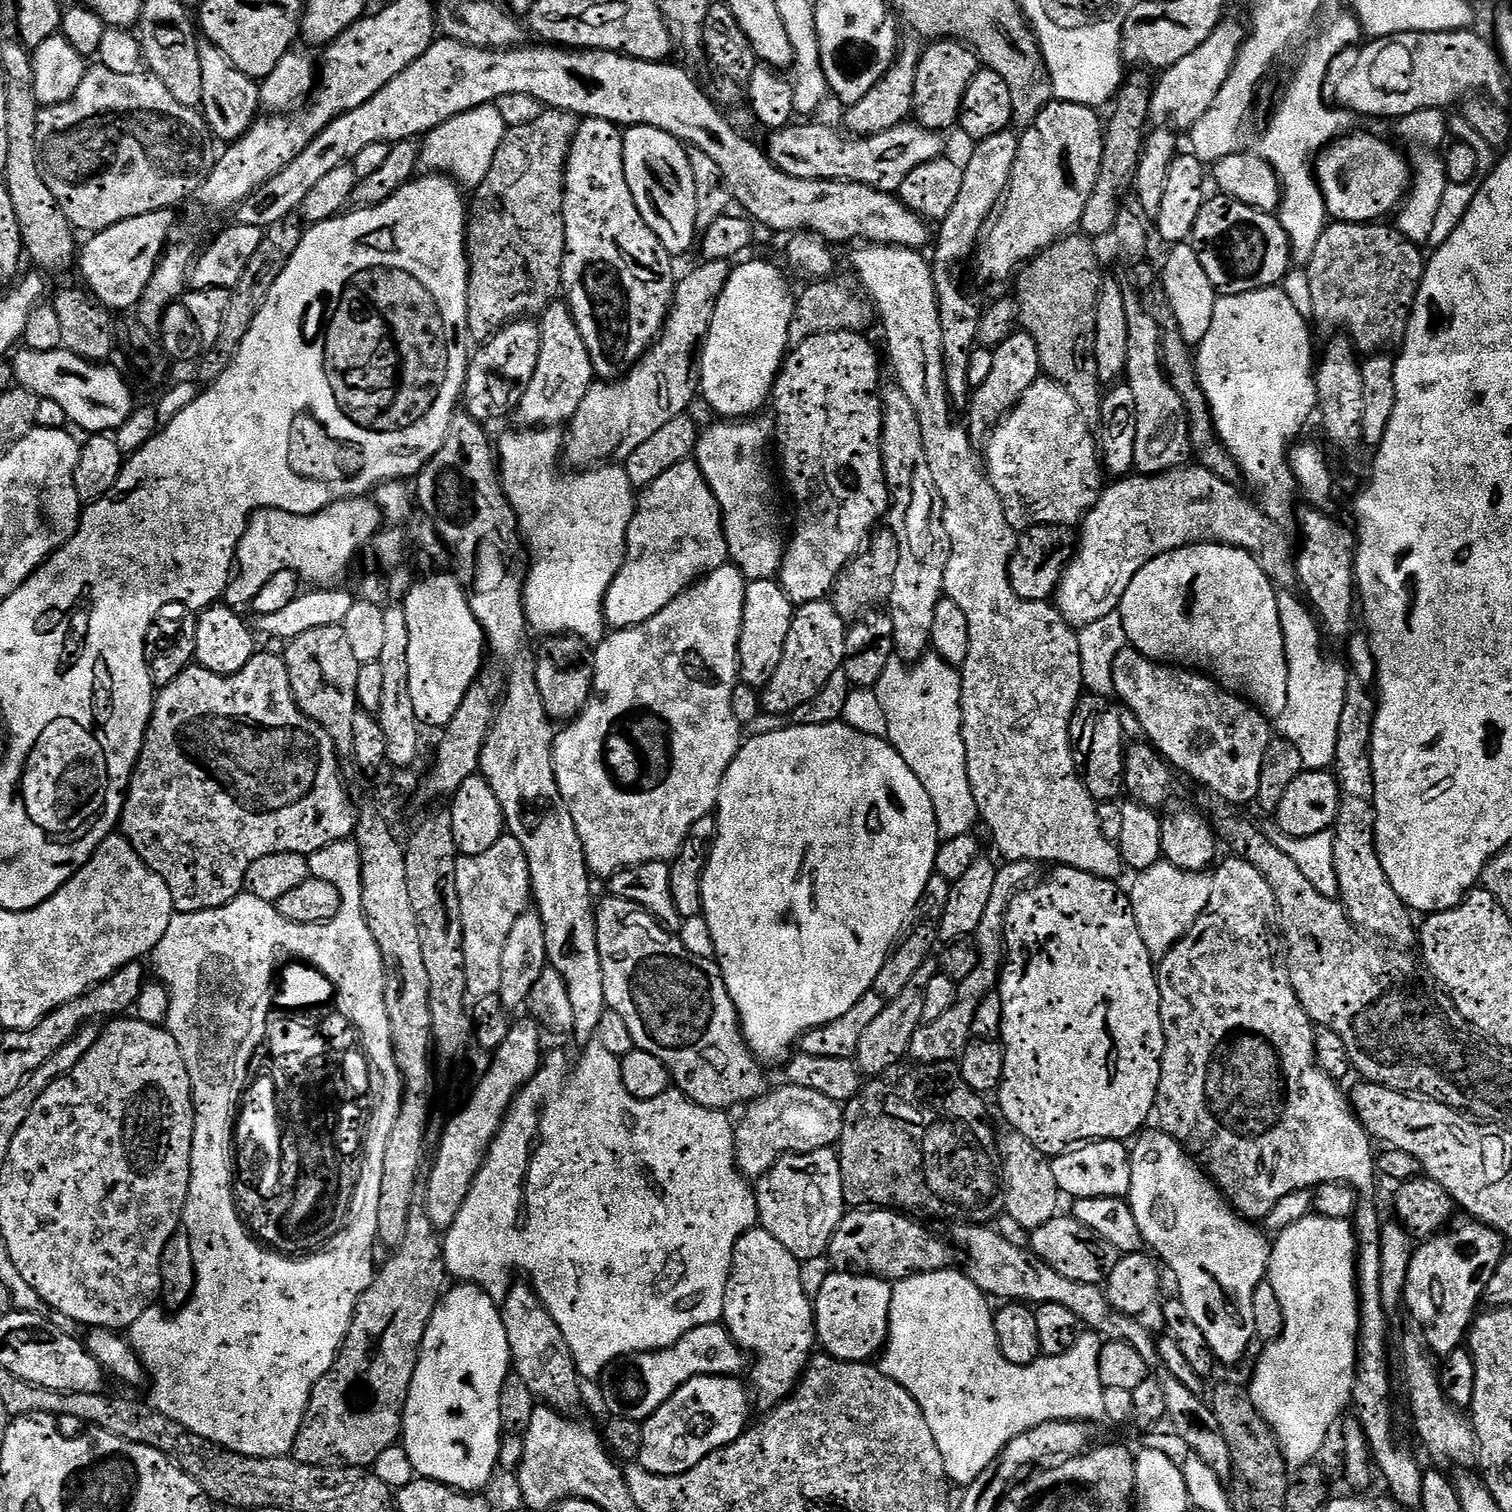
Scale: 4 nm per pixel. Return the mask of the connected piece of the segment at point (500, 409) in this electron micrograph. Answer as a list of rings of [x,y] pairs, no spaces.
[[[525,318],[508,324],[491,340],[481,343],[471,353],[468,362],[468,376],[464,379],[462,408],[471,419],[479,422],[496,420],[520,407],[522,394],[534,378],[540,353],[540,326],[535,319]]]

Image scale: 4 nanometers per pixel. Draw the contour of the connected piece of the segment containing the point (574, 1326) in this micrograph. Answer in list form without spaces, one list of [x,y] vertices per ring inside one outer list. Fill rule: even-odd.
[[[589,1042],[583,1045],[580,1064],[576,1064],[568,1072],[568,1056],[564,1052],[552,1052],[543,1057],[540,1068],[534,1078],[516,1096],[504,1125],[496,1140],[488,1148],[484,1164],[470,1186],[470,1194],[466,1194],[466,1202],[462,1202],[462,1210],[458,1210],[458,1218],[454,1218],[454,1226],[443,1233],[444,1261],[448,1267],[449,1277],[453,1281],[466,1284],[479,1284],[484,1291],[491,1294],[493,1300],[503,1301],[504,1295],[514,1283],[515,1272],[525,1272],[538,1298],[550,1310],[550,1318],[558,1322],[562,1330],[562,1338],[566,1338],[566,1346],[570,1346],[570,1354],[576,1363],[576,1370],[581,1374],[589,1372],[593,1378],[604,1375],[605,1368],[615,1360],[624,1356],[632,1356],[636,1352],[656,1352],[660,1348],[670,1346],[682,1338],[690,1330],[698,1326],[717,1323],[724,1314],[724,1299],[728,1275],[732,1269],[734,1246],[742,1234],[757,1227],[760,1215],[756,1205],[756,1193],[749,1177],[738,1167],[736,1155],[736,1130],[734,1120],[724,1110],[707,1108],[696,1104],[679,1090],[669,1090],[653,1100],[639,1100],[626,1090],[626,1082],[622,1082],[620,1057],[610,1054],[606,1046]],[[580,1076],[580,1117],[576,1121],[564,1120],[556,1124],[552,1132],[548,1129],[548,1115],[552,1112],[552,1099],[564,1096],[576,1084]]]

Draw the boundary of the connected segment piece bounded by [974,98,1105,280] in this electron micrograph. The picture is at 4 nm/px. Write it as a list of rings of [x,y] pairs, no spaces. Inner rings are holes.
[[[1053,99],[1042,110],[1042,114],[1038,114],[1038,118],[1034,118],[1034,122],[1029,128],[1023,129],[1020,136],[1020,145],[1018,146],[1018,158],[1014,158],[1014,170],[1012,177],[1008,183],[1008,191],[1004,193],[1002,203],[999,205],[998,211],[995,213],[994,219],[987,225],[986,231],[974,253],[974,265],[980,271],[980,276],[984,280],[1004,280],[1015,277],[1018,269],[1027,264],[1029,260],[1034,259],[1039,252],[1045,252],[1050,245],[1055,244],[1058,240],[1063,240],[1079,225],[1082,214],[1086,210],[1086,202],[1090,202],[1090,194],[1094,194],[1094,186],[1098,182],[1098,174],[1102,166],[1102,154],[1104,153],[1104,129],[1101,113],[1095,108],[1087,108],[1081,104],[1074,102],[1066,102],[1065,100]]]

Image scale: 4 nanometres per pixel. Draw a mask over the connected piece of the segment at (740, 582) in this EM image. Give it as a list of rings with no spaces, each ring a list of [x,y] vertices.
[[[725,562],[716,568],[705,580],[697,582],[693,588],[685,587],[654,618],[636,624],[633,628],[621,628],[611,633],[609,640],[595,645],[592,658],[594,682],[592,697],[581,710],[579,716],[565,723],[564,728],[555,733],[552,745],[554,758],[554,774],[558,782],[558,790],[574,818],[574,826],[578,826],[578,834],[582,838],[582,846],[586,854],[588,871],[593,877],[611,878],[623,868],[633,868],[639,864],[663,860],[671,862],[682,850],[682,846],[692,835],[692,827],[704,816],[712,816],[720,802],[722,778],[730,766],[730,762],[738,754],[742,743],[742,725],[734,714],[732,699],[734,690],[740,680],[740,635],[742,634],[742,618],[748,584],[746,577],[735,564]]]

